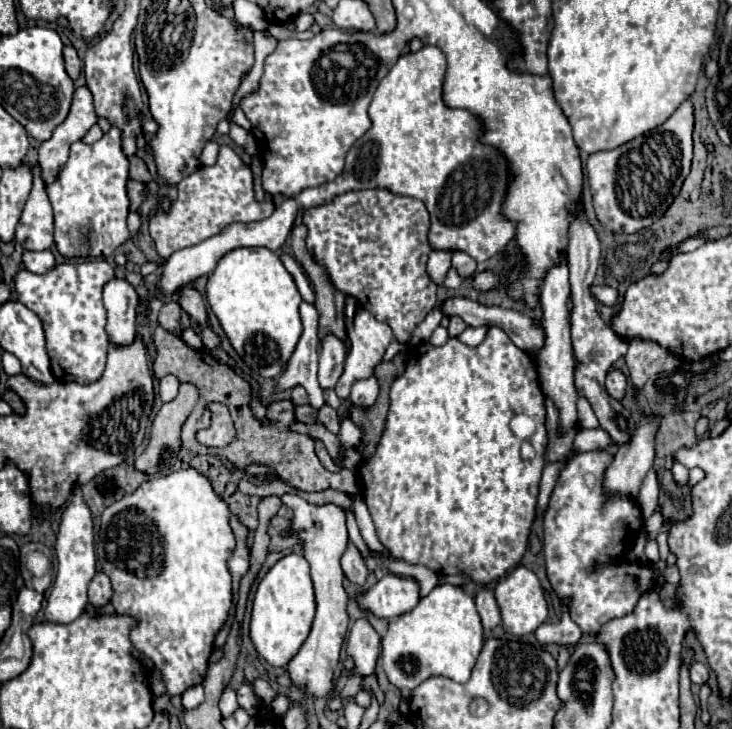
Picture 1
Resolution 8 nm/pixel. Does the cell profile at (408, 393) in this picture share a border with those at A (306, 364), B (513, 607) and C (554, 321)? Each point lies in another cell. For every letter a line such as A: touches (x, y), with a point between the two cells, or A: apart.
A: apart
B: touches (505, 574)
C: touches (538, 378)

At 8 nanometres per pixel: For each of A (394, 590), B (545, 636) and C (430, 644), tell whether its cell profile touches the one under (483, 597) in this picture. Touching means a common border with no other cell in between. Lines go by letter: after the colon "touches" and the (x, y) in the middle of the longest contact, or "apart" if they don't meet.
A: apart
B: apart
C: touches (478, 614)

